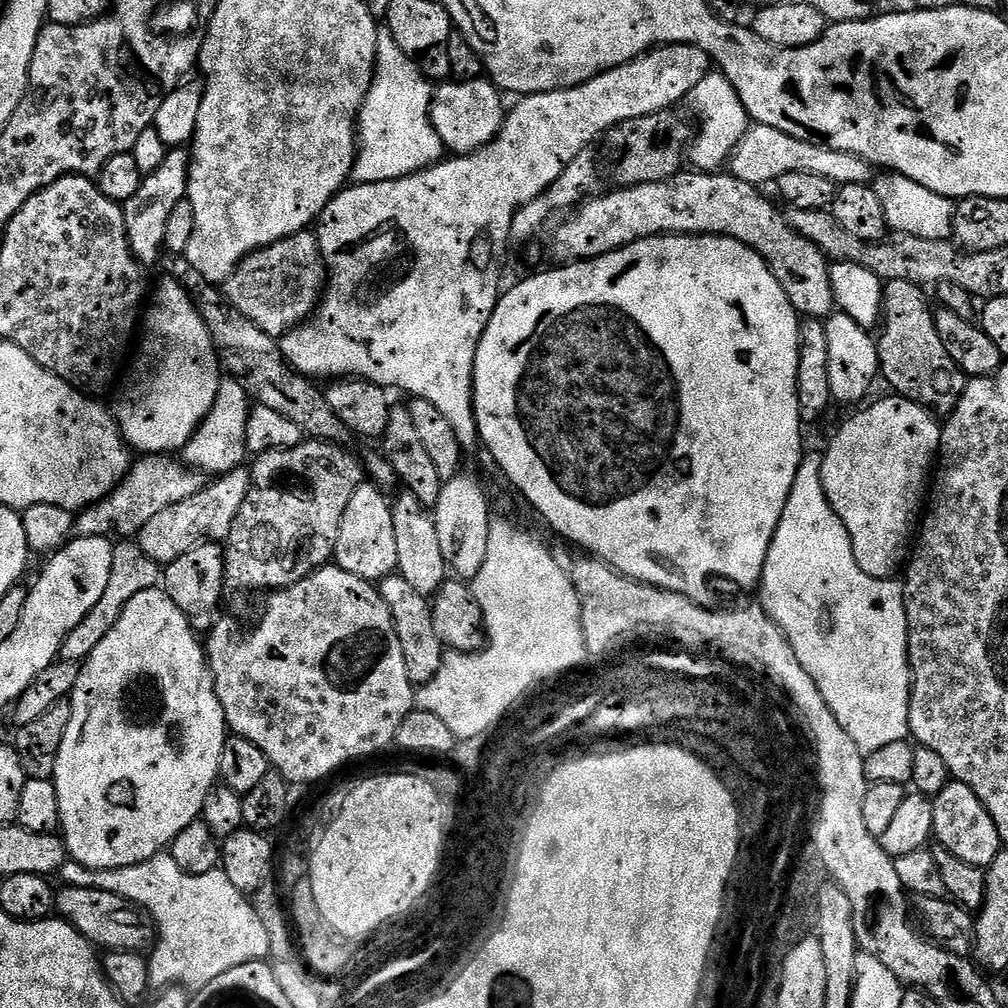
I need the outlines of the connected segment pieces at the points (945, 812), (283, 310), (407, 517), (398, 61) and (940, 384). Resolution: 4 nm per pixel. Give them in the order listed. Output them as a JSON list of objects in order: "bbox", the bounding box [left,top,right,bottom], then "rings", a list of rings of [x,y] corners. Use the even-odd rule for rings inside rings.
[{"bbox":[931,779,1002,870],"rings":[[[949,779],[948,784],[937,796],[931,797],[934,810],[935,843],[940,844],[954,858],[962,858],[970,866],[984,870],[994,862],[994,858],[1002,850],[998,826],[994,826],[994,818],[982,806],[978,794],[970,790],[961,780]]]},{"bbox":[222,230,328,338],"rings":[[[305,230],[282,238],[256,252],[251,252],[234,270],[234,274],[230,274],[230,278],[224,281],[222,290],[236,311],[250,322],[254,322],[254,326],[258,326],[258,330],[266,330],[266,334],[282,338],[292,328],[299,328],[315,313],[327,283],[328,267],[324,264],[324,255],[320,249],[317,233]]]},{"bbox":[391,490,450,597],"rings":[[[404,490],[391,501],[394,522],[394,543],[398,545],[396,572],[418,590],[418,594],[435,597],[436,591],[449,579],[450,569],[446,558],[442,558],[442,546],[438,542],[436,517],[425,508],[414,494]],[[401,495],[401,496],[400,496]],[[400,496],[400,497],[399,497]],[[397,498],[397,500],[395,500]]]},{"bbox":[351,26,446,184],"rings":[[[386,26],[377,27],[378,50],[376,51],[376,72],[372,76],[372,85],[366,94],[363,106],[360,107],[358,121],[358,147],[356,161],[352,167],[351,179],[358,184],[373,184],[397,180],[445,159],[446,149],[444,143],[438,138],[438,130],[432,124],[432,106],[434,103],[434,84],[427,76],[398,50],[398,42],[390,34]]]},{"bbox":[876,280,966,414],"rings":[[[889,280],[884,284],[884,311],[876,340],[880,376],[895,395],[913,400],[933,413],[947,414],[958,406],[966,377],[954,366],[954,358],[946,354],[942,338],[938,338],[934,308],[929,293],[927,296],[924,292],[927,291],[914,282]]]}]

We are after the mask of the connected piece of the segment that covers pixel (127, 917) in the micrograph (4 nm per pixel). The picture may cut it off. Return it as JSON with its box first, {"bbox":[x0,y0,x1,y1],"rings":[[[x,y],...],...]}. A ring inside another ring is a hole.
{"bbox":[55,886,154,953],"rings":[[[64,886],[57,891],[55,911],[59,919],[74,926],[74,930],[78,930],[82,938],[86,938],[105,953],[143,953],[154,940],[154,925],[151,919],[146,918],[141,909],[129,904],[127,900],[123,900],[113,892],[97,888]]]}

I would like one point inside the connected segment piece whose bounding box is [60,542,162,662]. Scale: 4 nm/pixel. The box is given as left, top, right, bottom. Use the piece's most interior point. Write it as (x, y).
(132, 571)

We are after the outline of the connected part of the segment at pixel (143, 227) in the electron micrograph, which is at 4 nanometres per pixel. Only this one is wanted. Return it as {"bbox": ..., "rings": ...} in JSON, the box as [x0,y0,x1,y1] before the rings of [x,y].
{"bbox":[123,147,192,266],"rings":[[[187,147],[171,149],[166,154],[166,158],[162,158],[162,166],[145,175],[142,186],[138,186],[138,194],[134,194],[134,198],[123,201],[126,238],[139,264],[151,266],[156,259],[156,263],[161,259],[166,234],[166,218],[170,218],[174,206],[178,206],[178,202],[182,202],[188,195],[188,167],[191,161],[192,157]]]}

